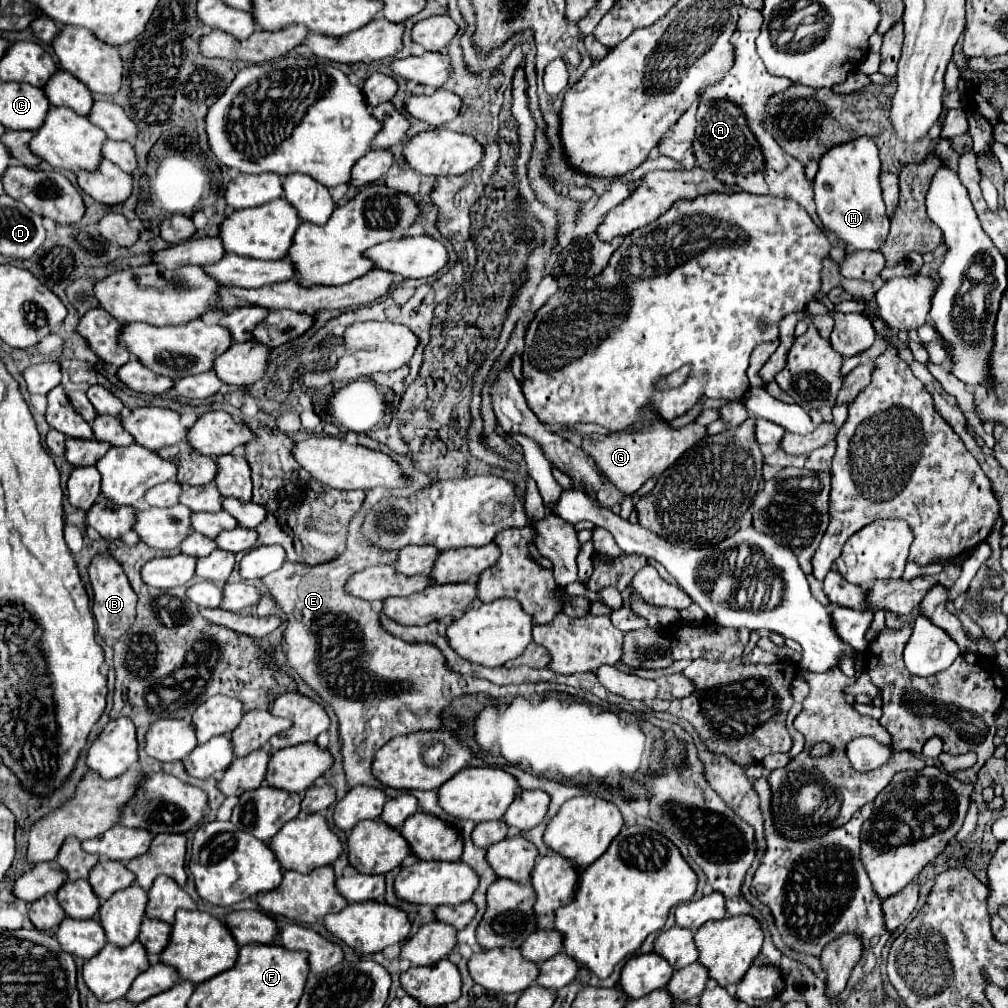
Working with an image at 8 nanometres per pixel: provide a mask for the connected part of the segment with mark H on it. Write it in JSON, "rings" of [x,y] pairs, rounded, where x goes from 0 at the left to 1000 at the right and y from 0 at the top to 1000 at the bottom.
{"rings":[[[859,134],[827,144],[813,158],[813,168],[808,176],[808,199],[812,213],[817,225],[845,247],[873,247],[881,235],[883,217],[879,215],[871,174],[871,146],[867,138]]]}

